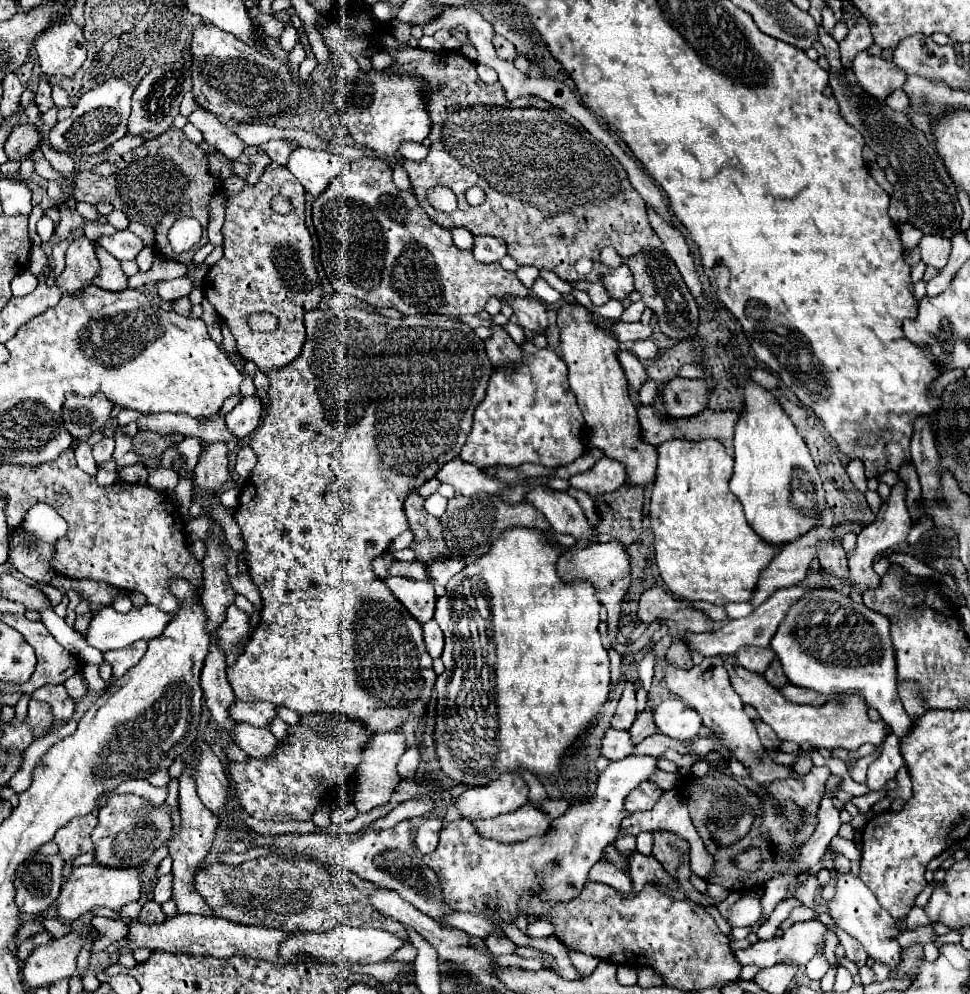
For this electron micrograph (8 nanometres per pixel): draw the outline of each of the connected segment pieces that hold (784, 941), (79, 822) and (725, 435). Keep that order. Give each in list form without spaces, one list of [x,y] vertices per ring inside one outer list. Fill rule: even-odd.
[[[820,920],[794,922],[782,936],[774,936],[770,940],[760,940],[760,942],[752,944],[750,948],[746,948],[746,950],[734,950],[732,954],[734,954],[734,958],[736,958],[736,962],[740,966],[770,968],[770,966],[786,962],[786,960],[792,960],[798,966],[804,966],[804,964],[808,964],[808,960],[812,956],[816,956],[820,950],[824,950],[824,946],[826,946],[826,932],[828,932],[828,926],[822,924]]]
[[[86,814],[80,818],[74,818],[70,824],[60,828],[54,836],[54,842],[60,848],[60,856],[66,860],[66,864],[72,862],[74,856],[84,852],[94,852],[90,834],[96,826],[96,814]]]
[[[640,406],[637,410],[637,416],[640,424],[642,424],[642,436],[652,446],[658,446],[658,444],[664,444],[664,442],[679,438],[695,441],[713,438],[719,440],[724,445],[729,455],[733,455],[734,426],[742,416],[742,409],[739,411],[728,410],[725,412],[712,412],[712,410],[708,409],[695,417],[691,416],[680,419],[668,418],[666,420],[666,416],[656,416],[656,412],[650,412],[650,406]]]

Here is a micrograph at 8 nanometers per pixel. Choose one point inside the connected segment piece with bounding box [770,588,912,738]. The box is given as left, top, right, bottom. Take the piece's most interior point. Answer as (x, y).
(829, 643)

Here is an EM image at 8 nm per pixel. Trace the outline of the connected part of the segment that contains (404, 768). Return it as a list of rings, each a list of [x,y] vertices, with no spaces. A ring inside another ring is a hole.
[[[414,748],[406,749],[396,766],[398,775],[401,778],[412,779],[420,764],[420,761],[421,757],[418,750]]]

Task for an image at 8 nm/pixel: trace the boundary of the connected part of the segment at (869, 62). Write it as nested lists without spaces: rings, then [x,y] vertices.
[[[860,52],[854,58],[852,72],[858,86],[866,94],[872,94],[878,102],[884,102],[896,88],[902,88],[906,82],[906,74],[894,62],[886,62],[880,56],[870,56],[868,52]]]

